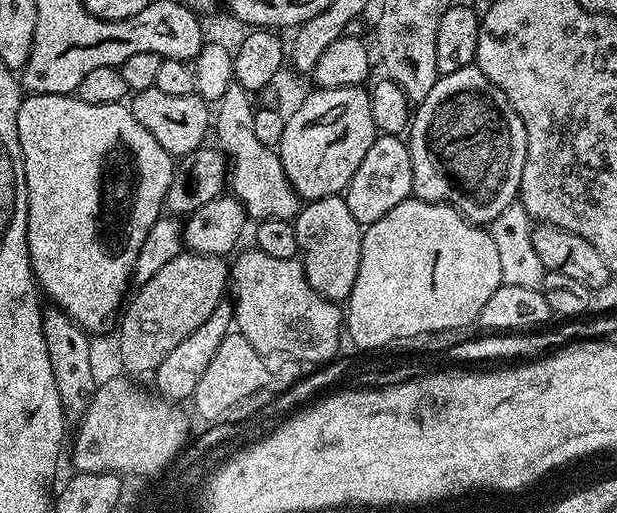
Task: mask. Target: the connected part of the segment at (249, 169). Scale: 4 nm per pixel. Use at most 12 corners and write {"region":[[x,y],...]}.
{"region":[[250,92],[215,111],[227,183],[250,220],[297,218],[303,200],[255,137]]}

